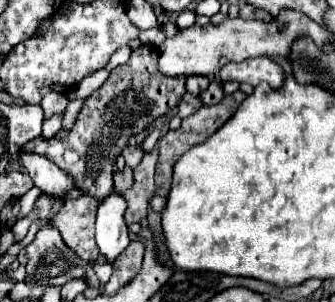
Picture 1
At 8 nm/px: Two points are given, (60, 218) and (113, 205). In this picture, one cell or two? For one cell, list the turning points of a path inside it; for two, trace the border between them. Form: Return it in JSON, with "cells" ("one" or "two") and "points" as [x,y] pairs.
{"cells":"two","points":[[98,204],[95,220],[95,241],[97,247],[99,248],[100,256]]}

